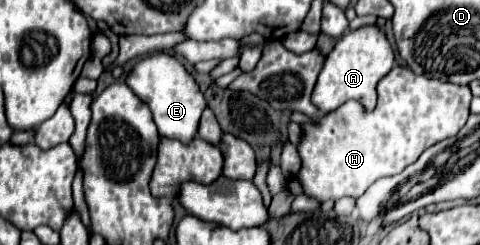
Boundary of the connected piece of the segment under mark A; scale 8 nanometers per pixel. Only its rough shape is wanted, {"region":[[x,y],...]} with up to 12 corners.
{"region":[[378,25],[348,31],[312,91],[322,115],[370,111],[394,53]]}

